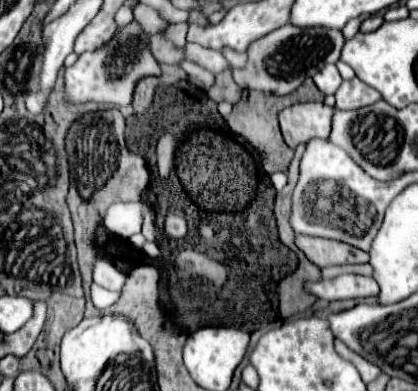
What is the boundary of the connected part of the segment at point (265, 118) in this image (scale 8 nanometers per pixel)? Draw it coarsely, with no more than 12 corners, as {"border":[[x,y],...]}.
{"border":[[247,90],[227,126],[259,154],[267,174],[287,172],[293,160],[277,116],[289,96]]}

